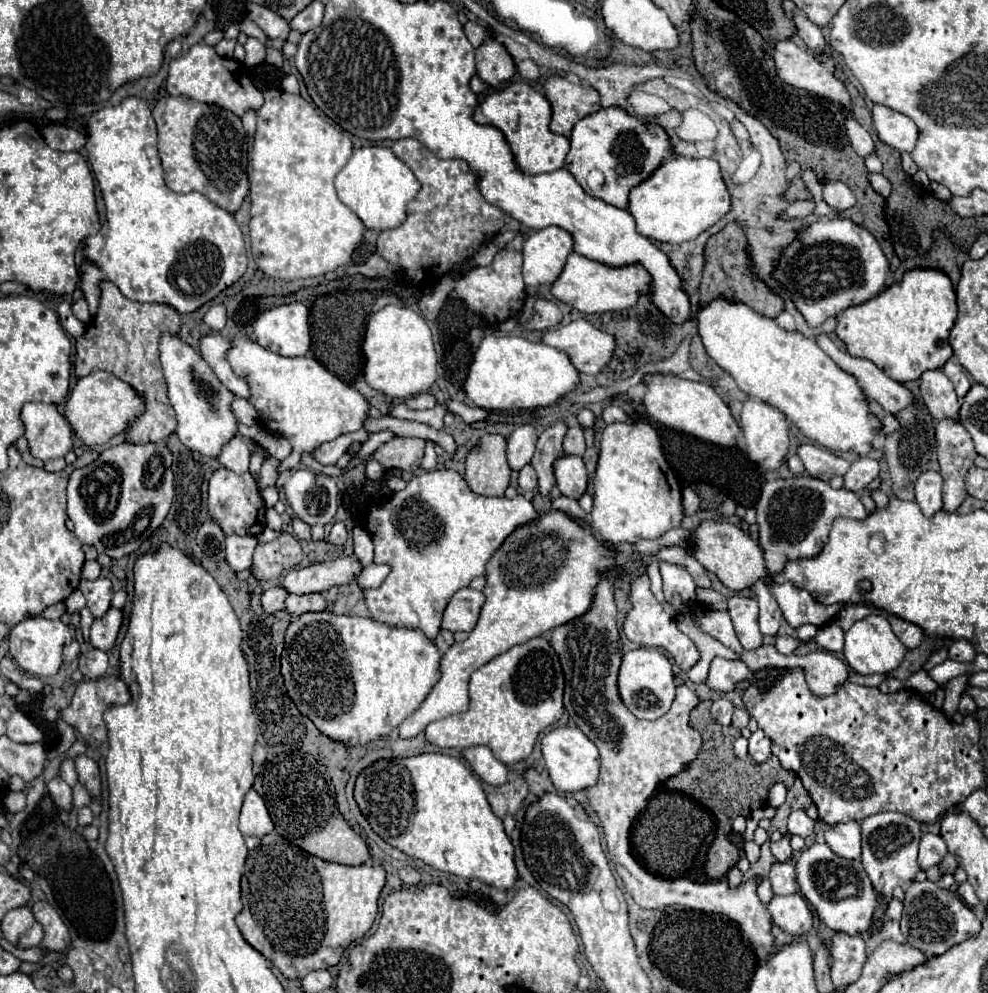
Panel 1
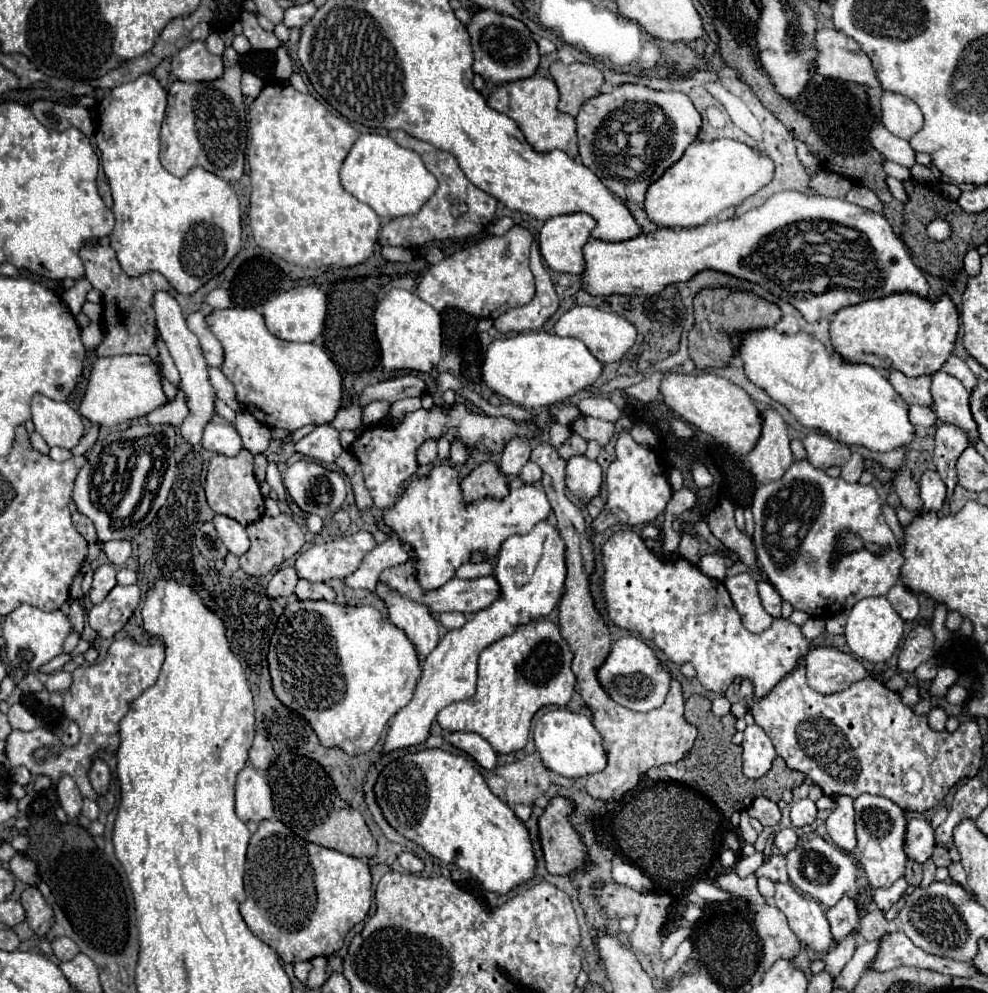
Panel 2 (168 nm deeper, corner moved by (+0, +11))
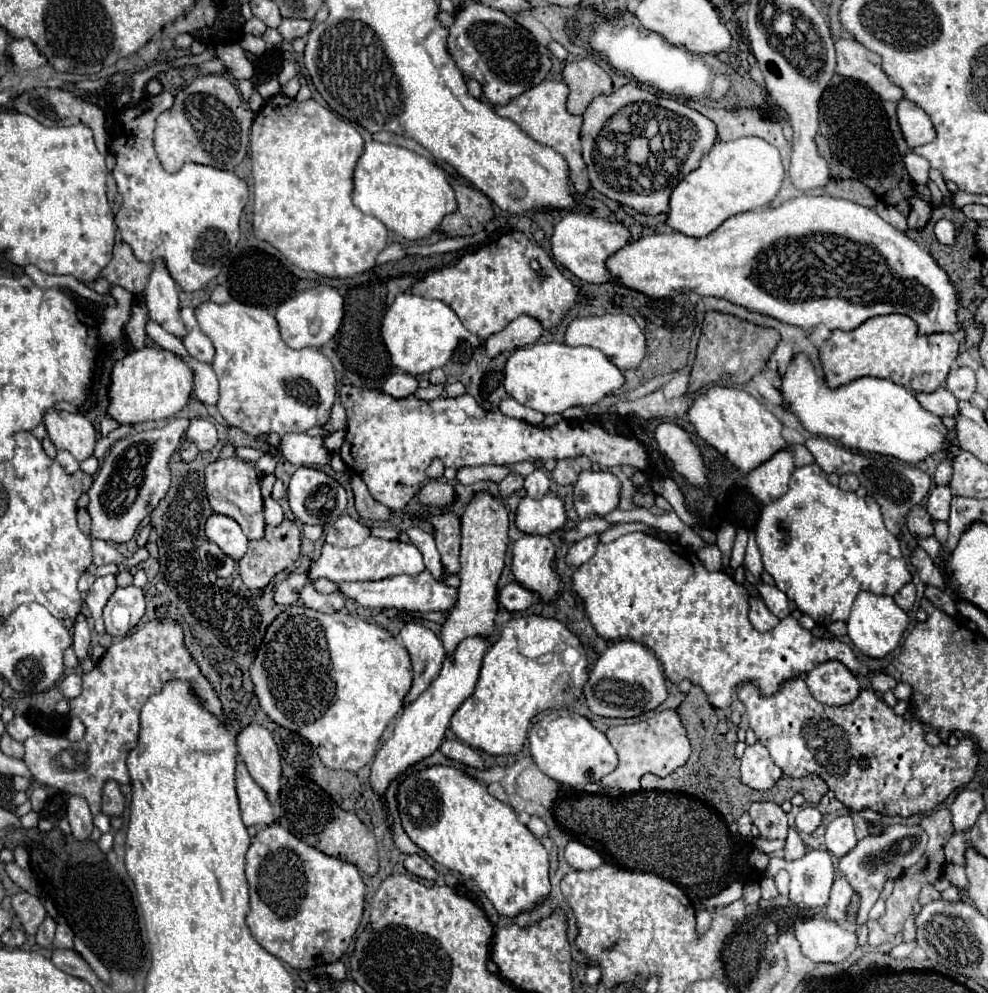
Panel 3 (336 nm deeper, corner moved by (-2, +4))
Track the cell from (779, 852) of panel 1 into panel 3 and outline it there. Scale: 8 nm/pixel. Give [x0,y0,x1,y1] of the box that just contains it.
[783,830,805,860]

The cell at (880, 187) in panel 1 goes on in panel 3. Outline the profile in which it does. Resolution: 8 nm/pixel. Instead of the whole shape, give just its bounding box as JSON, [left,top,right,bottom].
[907,196,931,230]

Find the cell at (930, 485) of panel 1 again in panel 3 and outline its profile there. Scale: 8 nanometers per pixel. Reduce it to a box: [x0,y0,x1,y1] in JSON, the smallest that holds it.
[927,486,953,522]

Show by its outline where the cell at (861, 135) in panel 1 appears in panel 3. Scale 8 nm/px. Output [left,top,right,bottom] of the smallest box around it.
[901,152,929,184]

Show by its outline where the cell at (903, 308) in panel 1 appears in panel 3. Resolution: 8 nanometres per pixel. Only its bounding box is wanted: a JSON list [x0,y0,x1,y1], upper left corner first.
[819,314,959,392]

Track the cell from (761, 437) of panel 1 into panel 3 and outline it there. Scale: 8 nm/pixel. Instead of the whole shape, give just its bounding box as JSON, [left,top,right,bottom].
[747,448,795,504]

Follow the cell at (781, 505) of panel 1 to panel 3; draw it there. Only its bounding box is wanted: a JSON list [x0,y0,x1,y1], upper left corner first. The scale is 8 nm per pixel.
[755,466,911,626]

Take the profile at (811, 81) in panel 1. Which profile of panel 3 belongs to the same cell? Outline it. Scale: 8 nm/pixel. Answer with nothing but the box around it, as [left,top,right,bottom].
[835,38,903,102]

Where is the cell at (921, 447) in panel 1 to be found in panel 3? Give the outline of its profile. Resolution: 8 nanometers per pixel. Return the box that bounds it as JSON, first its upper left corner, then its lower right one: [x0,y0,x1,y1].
[907,504,933,536]

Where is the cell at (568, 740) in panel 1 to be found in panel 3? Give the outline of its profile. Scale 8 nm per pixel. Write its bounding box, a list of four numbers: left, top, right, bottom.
[529,710,617,784]

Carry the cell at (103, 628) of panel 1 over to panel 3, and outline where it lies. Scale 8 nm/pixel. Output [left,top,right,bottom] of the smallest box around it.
[103,586,145,638]

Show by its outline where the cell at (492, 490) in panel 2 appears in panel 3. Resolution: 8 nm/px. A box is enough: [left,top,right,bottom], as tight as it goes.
[441,492,509,654]

